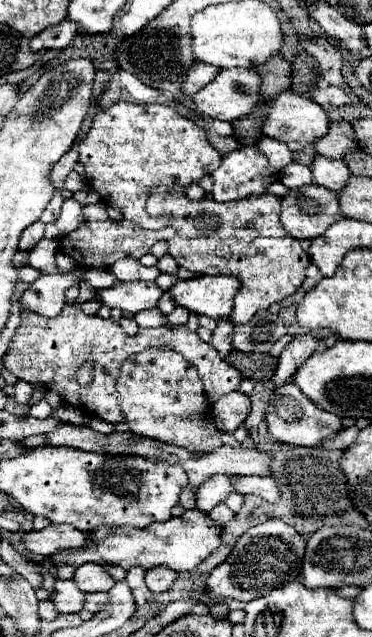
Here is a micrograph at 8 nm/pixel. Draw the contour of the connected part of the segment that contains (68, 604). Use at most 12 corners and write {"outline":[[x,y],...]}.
{"outline":[[55,579],[53,605],[59,613],[79,613],[85,593],[73,581]]}

